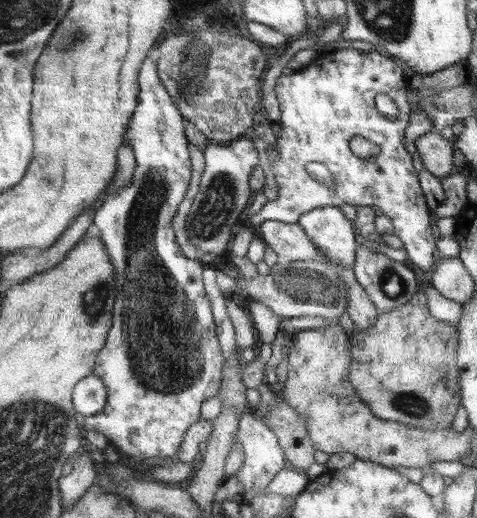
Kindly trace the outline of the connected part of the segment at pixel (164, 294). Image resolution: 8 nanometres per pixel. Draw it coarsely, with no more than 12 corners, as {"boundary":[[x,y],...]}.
{"boundary":[[139,70],[130,185],[93,224],[116,327],[83,418],[124,462],[177,458],[226,362],[173,219],[186,122]]}

